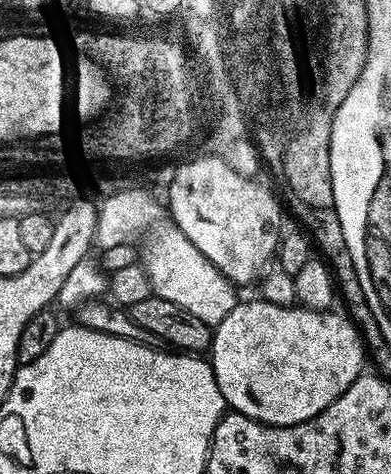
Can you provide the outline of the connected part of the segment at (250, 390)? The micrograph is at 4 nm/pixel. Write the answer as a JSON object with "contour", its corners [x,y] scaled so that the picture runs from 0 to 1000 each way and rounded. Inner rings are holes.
{"contour":[[[652,627],[637,639],[624,635],[606,637],[604,648],[591,652],[578,669],[568,671],[563,684],[547,690],[542,703],[542,728],[537,734],[537,764],[547,778],[547,795],[558,804],[558,821],[568,821],[568,838],[575,852],[591,865],[619,871],[642,884],[657,884],[662,892],[688,892],[703,901],[729,901],[731,897],[762,897],[772,888],[798,884],[813,871],[824,871],[824,863],[834,863],[834,854],[844,854],[859,844],[872,829],[903,808],[913,795],[934,781],[931,757],[936,762],[936,730],[923,713],[921,700],[887,662],[857,665],[857,654],[801,656],[795,648],[775,643],[749,643],[724,648],[721,643],[701,643],[685,639],[670,627]]]}

